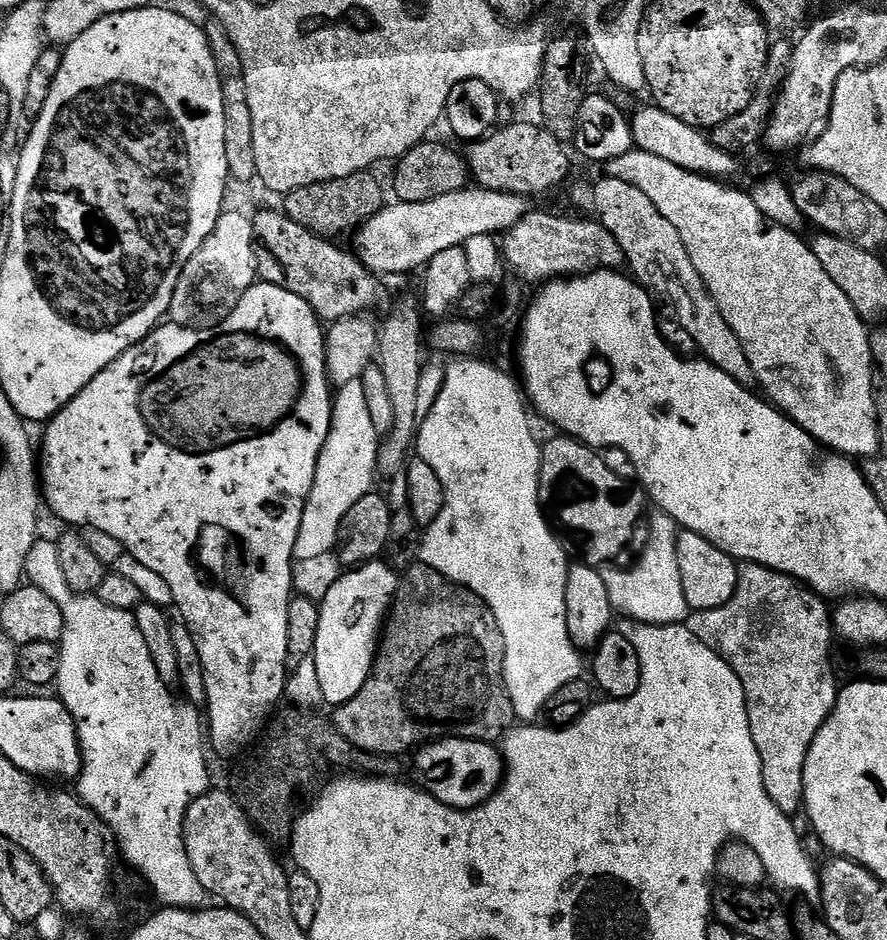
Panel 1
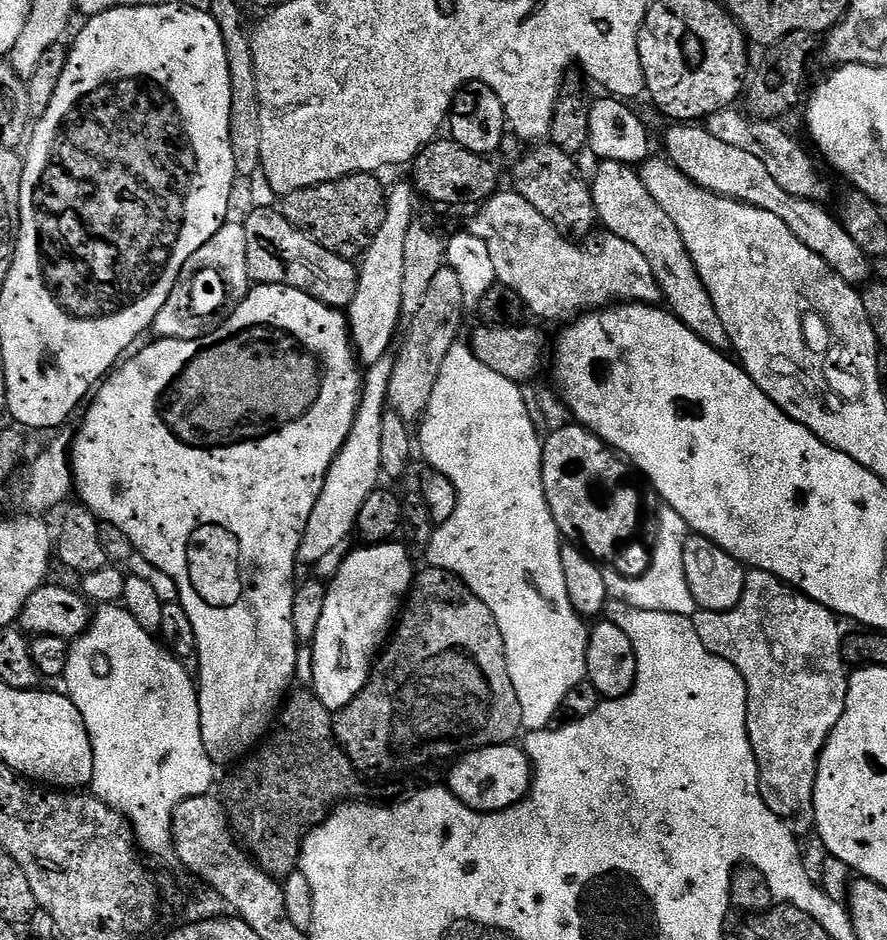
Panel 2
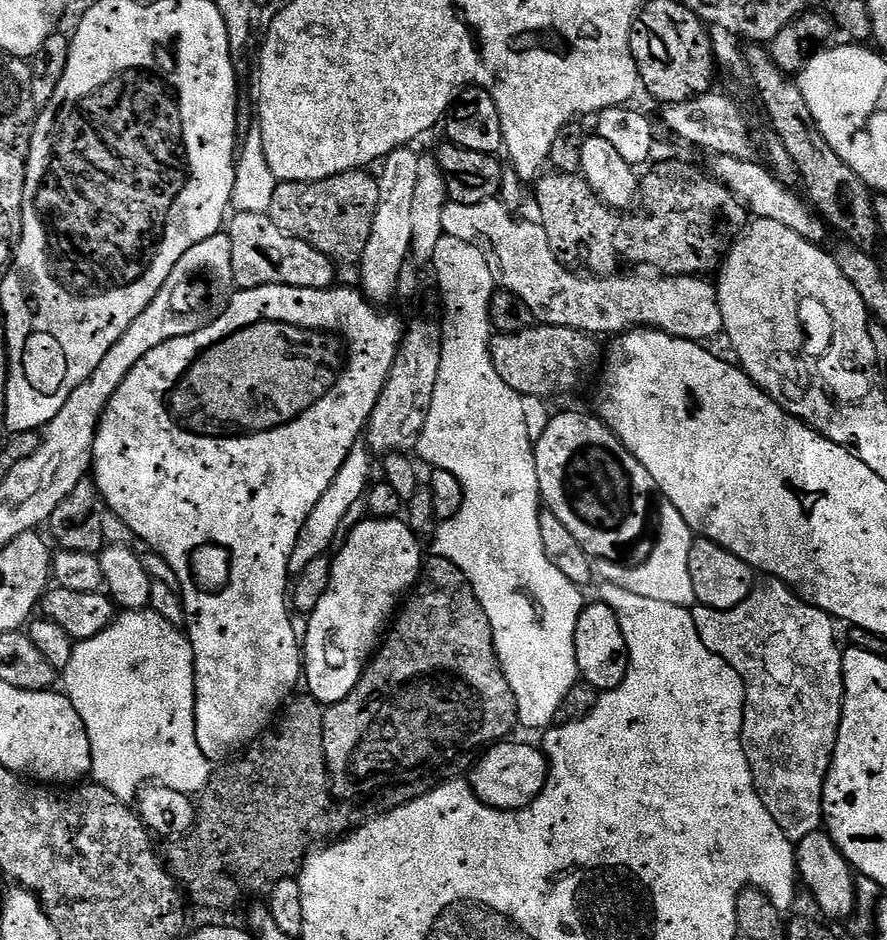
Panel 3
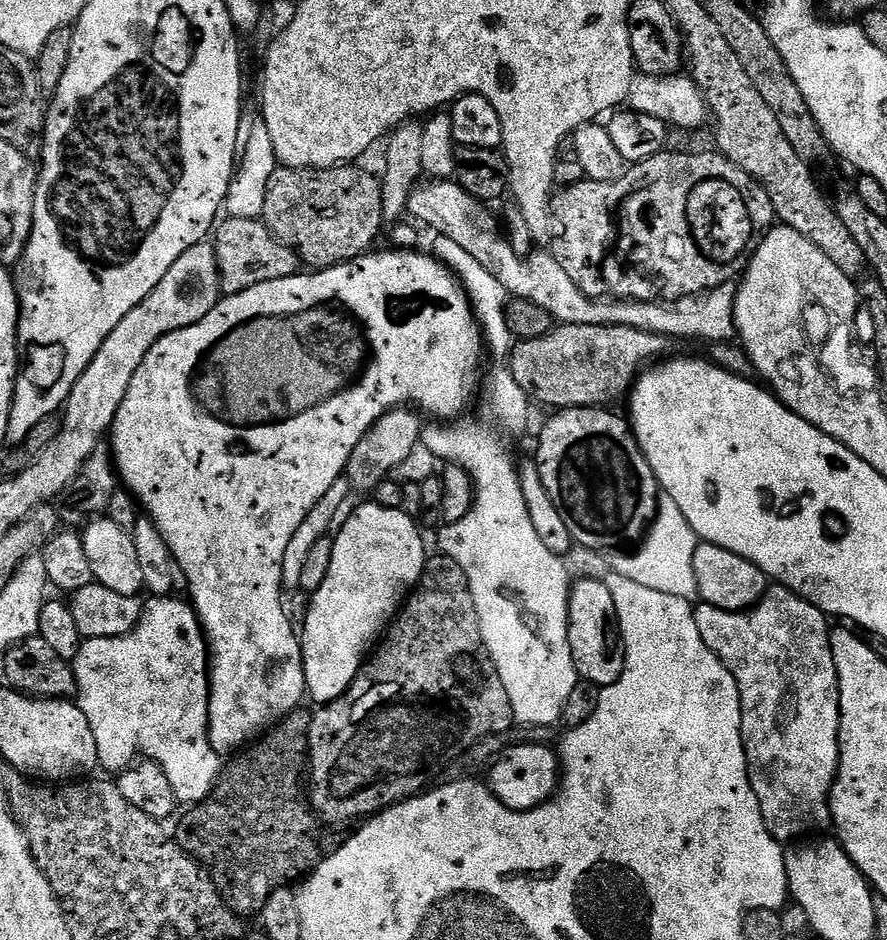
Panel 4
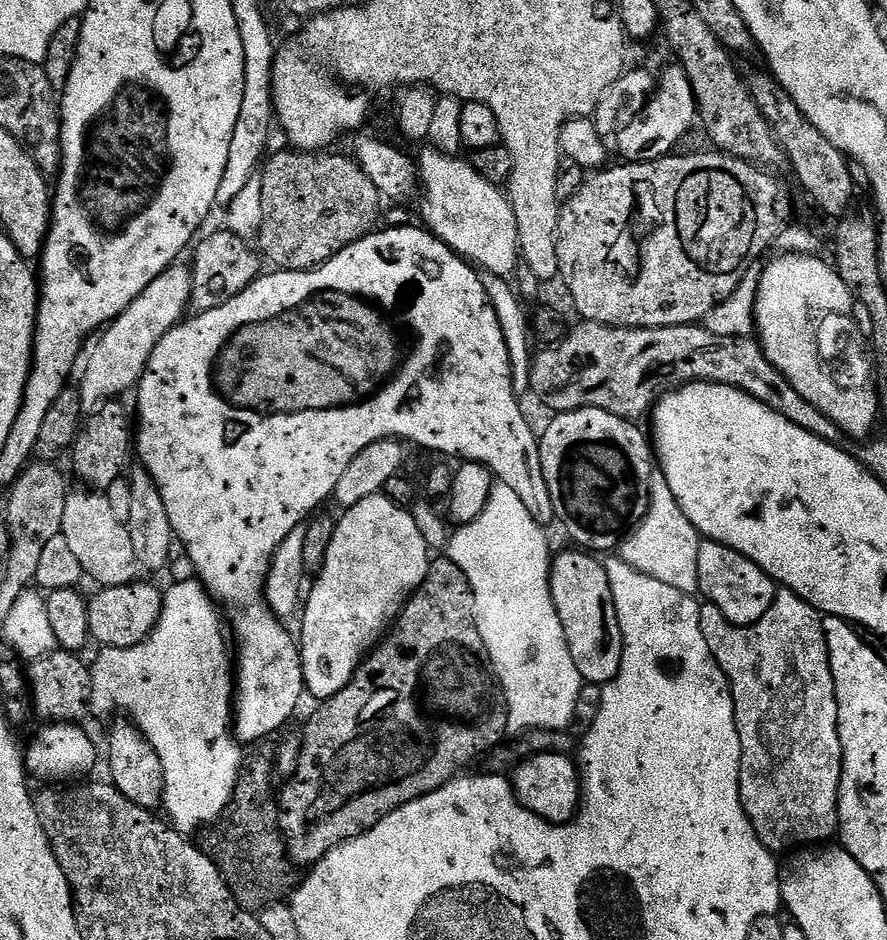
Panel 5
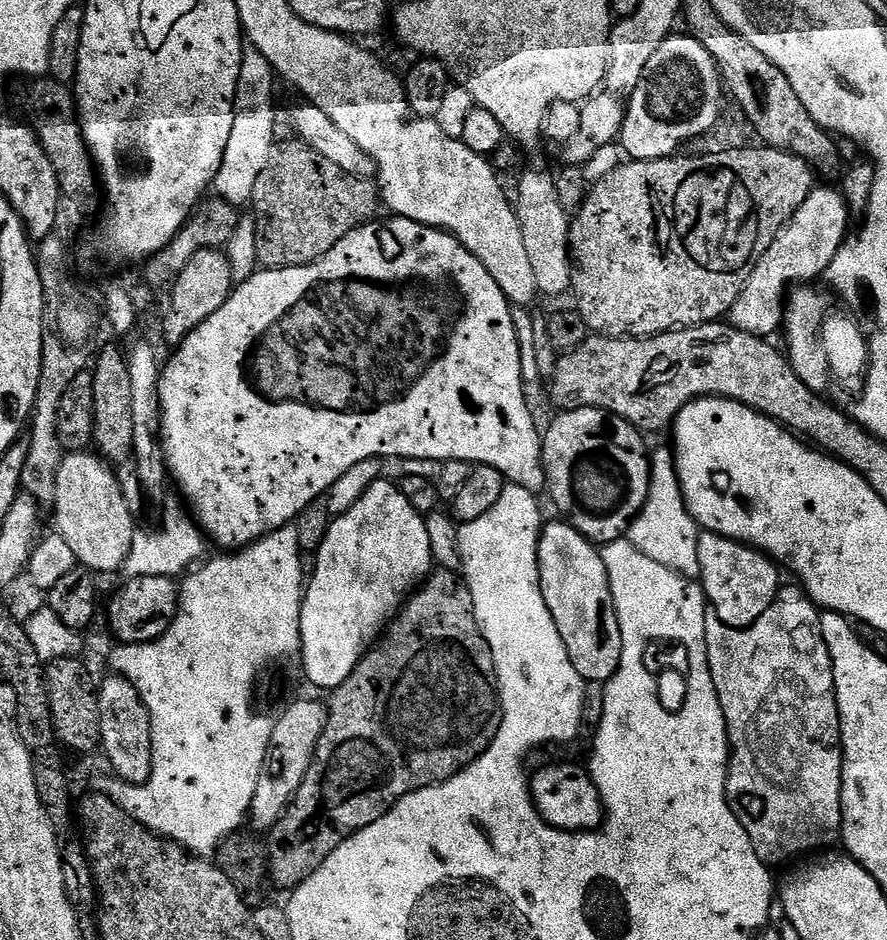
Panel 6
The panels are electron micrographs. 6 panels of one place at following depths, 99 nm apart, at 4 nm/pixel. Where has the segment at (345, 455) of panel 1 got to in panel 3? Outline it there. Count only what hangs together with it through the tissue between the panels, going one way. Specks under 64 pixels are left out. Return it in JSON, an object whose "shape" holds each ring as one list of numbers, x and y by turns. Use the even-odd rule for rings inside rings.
{"shape":[[357,446,350,450,346,462,342,462,342,470,338,470,334,482,330,482,326,494,322,494,322,498,318,498,318,506,314,506,314,510,310,510,310,518,306,518,306,526,302,526,302,534,298,534,296,549,288,567,289,573,293,577,300,576,302,570,306,570,306,566,310,562,314,562,314,558,325,555,331,549,342,518,345,517,350,506,367,493,370,487,370,481,373,479,373,477,371,478,372,460,374,461,373,453,367,447]]}

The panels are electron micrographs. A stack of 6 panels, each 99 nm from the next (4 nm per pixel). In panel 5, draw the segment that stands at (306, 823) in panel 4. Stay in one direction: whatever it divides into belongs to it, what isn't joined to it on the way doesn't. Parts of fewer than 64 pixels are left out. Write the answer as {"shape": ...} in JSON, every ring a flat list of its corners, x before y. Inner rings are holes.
{"shape":[[264,756,251,760,241,767,232,801,223,816,203,833,202,847,218,866,238,903,246,911,258,914,271,904,287,901,297,887,298,876,296,880,297,869,288,858,288,847,280,832,278,792,275,787,272,789,273,761]]}

